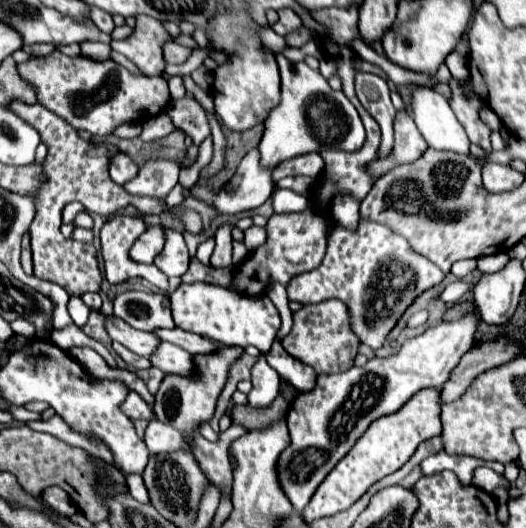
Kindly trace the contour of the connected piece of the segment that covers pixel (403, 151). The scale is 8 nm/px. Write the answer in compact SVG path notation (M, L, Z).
M397 111L393 127L395 127L395 147L393 147L391 157L387 157L379 163L371 163L371 167L369 167L371 173L377 177L397 165L411 163L411 161L419 159L429 147L407 111Z

